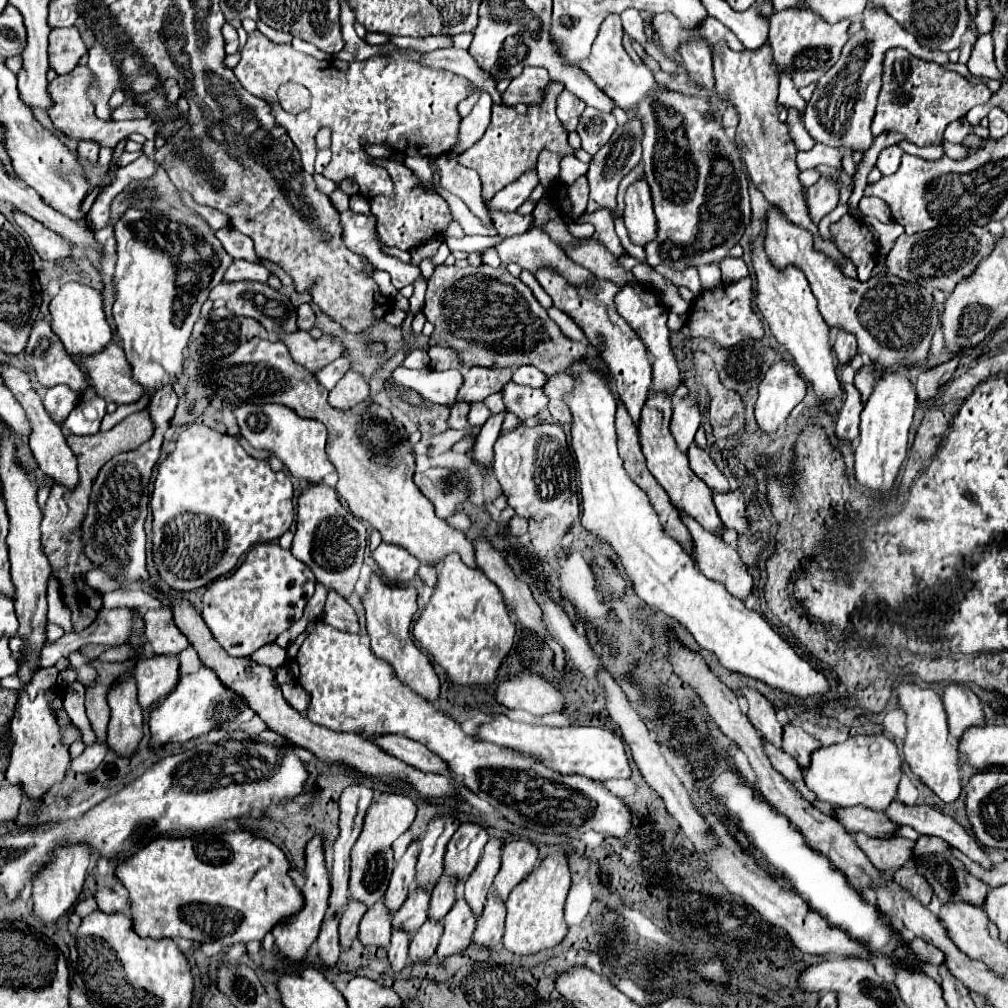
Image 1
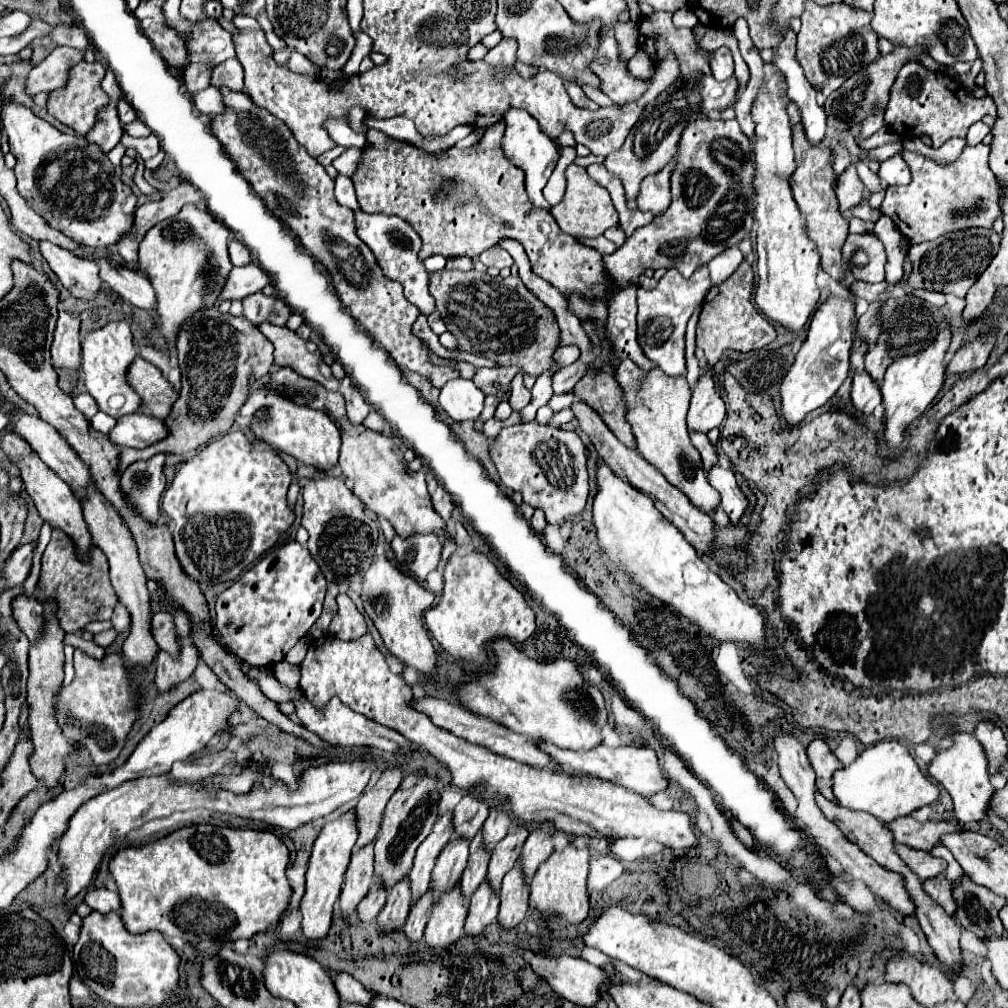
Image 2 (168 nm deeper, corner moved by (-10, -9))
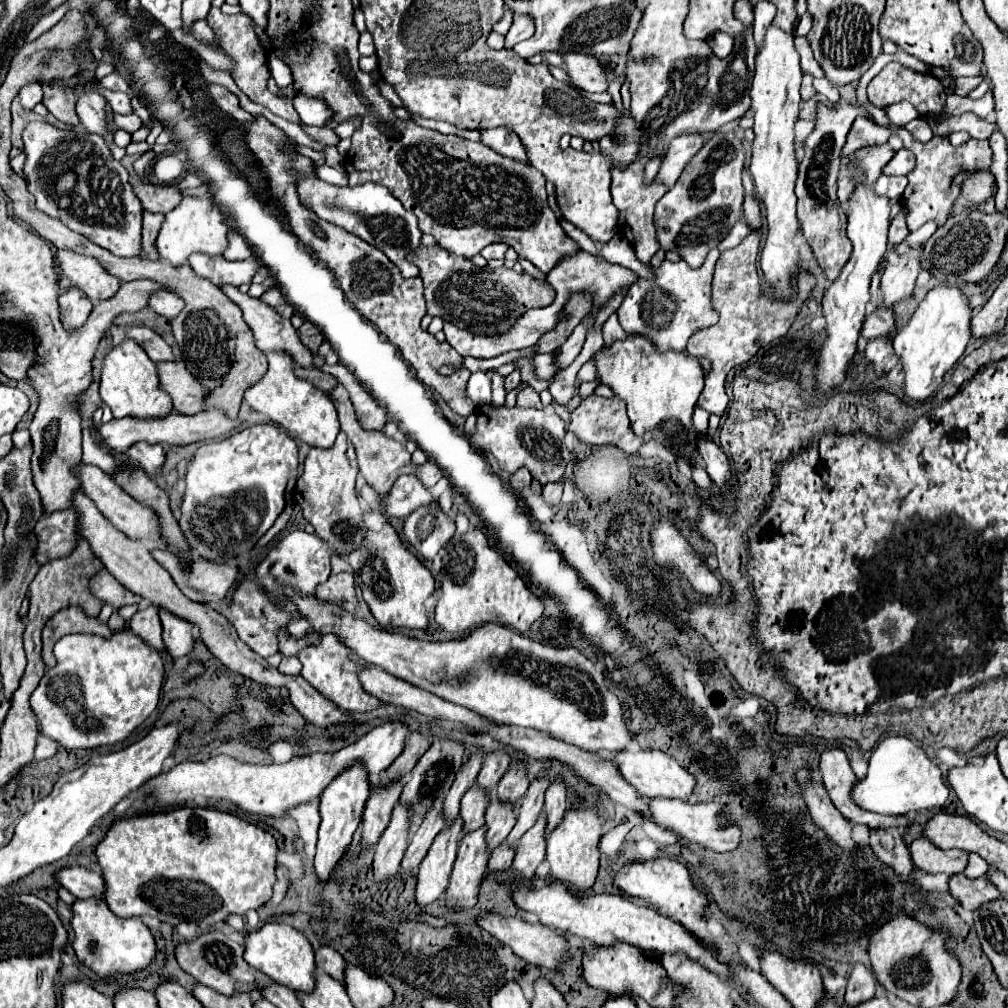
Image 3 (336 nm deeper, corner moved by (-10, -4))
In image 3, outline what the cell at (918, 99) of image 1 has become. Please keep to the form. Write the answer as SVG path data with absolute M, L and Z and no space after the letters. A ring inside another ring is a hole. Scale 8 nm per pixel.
M889 62L867 86L867 96L869 96L869 102L873 106L891 106L895 102L901 102L901 100L907 100L911 102L921 114L939 114L943 104L945 104L945 90L941 86L941 82L935 78L935 76L929 76L929 74L919 74L919 72L913 72L911 68L905 68L901 66L899 62Z

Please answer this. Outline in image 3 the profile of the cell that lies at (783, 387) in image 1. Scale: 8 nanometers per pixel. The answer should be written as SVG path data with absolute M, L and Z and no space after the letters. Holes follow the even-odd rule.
M847 164L855 180L855 192L849 198L847 214L847 236L853 244L853 254L849 264L843 268L841 276L829 286L823 298L823 316L827 320L827 340L821 344L819 350L819 364L815 370L815 378L819 382L817 396L823 396L831 388L839 386L845 378L845 366L853 358L857 350L859 332L865 320L865 306L869 302L869 284L871 276L877 272L877 266L887 250L887 230L891 224L891 206L887 196L879 196L871 186L865 186L865 174L857 164Z

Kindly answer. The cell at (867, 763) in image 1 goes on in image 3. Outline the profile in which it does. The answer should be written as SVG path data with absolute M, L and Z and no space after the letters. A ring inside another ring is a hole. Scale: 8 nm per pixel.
M887 736L875 746L869 760L867 778L857 782L853 788L853 800L861 808L887 816L901 816L907 812L941 808L947 798L949 786L939 766L923 752L921 746L903 736Z

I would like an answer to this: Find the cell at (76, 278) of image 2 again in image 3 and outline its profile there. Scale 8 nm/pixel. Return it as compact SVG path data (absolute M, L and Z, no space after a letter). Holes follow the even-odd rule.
M59 250L57 260L61 272L69 278L69 282L77 286L83 294L87 294L87 298L93 302L113 298L113 294L121 286L121 280L117 276L111 276L91 256L81 256L71 250Z

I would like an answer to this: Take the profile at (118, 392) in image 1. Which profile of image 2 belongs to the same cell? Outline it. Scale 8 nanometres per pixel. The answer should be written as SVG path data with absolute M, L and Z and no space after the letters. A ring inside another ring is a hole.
M137 357L129 365L125 377L133 391L141 397L141 411L151 417L165 419L167 413L171 411L173 401L177 399L177 393L161 377L161 371L155 365L147 363L145 359Z

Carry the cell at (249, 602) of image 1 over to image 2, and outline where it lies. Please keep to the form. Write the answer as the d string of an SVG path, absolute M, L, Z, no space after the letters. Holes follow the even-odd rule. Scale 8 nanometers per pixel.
M289 541L261 557L217 597L215 629L237 659L273 667L319 619L325 589L327 581L309 551L297 541Z

